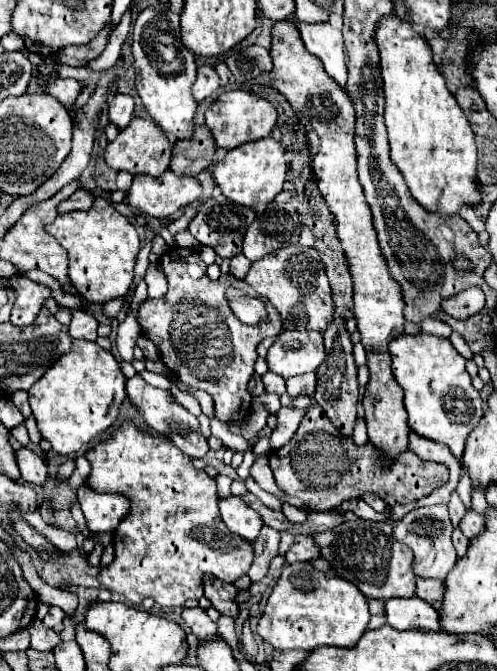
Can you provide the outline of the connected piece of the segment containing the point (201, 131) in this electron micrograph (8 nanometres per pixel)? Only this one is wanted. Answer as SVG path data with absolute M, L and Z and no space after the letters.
M210 98L198 104L198 114L194 116L194 138L188 138L186 142L176 142L172 148L170 170L178 176L196 176L212 162L216 142L204 122L204 112L208 104Z

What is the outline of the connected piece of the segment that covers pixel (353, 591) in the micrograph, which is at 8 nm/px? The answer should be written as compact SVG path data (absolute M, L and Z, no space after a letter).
M294 562L282 568L266 610L258 622L258 634L276 650L314 650L318 646L352 648L368 628L370 612L364 594L344 578L328 578L308 562Z

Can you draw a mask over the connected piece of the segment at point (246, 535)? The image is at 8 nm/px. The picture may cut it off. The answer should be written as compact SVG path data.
M230 496L228 500L222 500L220 514L230 532L238 534L246 542L256 542L264 522L256 510L252 510L248 504L242 502L242 498Z

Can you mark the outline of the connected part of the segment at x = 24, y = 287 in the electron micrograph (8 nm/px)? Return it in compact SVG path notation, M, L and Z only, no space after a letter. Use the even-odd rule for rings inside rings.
M12 278L8 282L16 290L16 302L12 306L10 321L16 326L28 326L36 319L44 300L50 296L50 288L22 278Z

